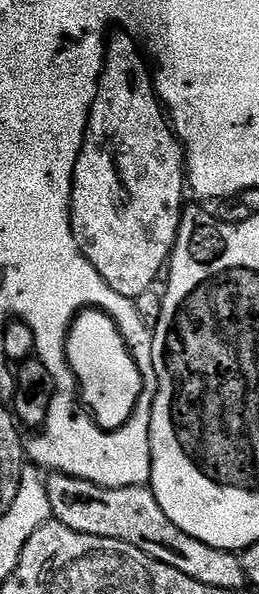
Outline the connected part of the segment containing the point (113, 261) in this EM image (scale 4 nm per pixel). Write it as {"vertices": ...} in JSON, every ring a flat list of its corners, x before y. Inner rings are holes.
{"vertices":[[112,31,103,59,99,93,91,107,87,136,75,167,71,191,71,225,73,238,81,254,93,262,97,274,101,274,101,278,105,278,105,282,113,286,117,294,140,298,168,267,179,224,183,220,183,188,185,192,183,145,175,135,165,115,164,105,156,93,153,72,145,59,144,49,130,32]]}

